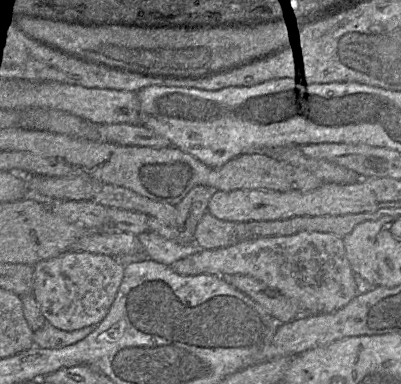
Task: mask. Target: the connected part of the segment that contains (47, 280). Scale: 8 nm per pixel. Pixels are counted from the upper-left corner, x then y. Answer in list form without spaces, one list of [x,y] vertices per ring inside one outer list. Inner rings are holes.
[[[69,251],[43,260],[34,266],[33,296],[39,303],[44,317],[53,326],[74,331],[101,323],[108,315],[125,275],[125,265],[117,258],[85,251]]]

